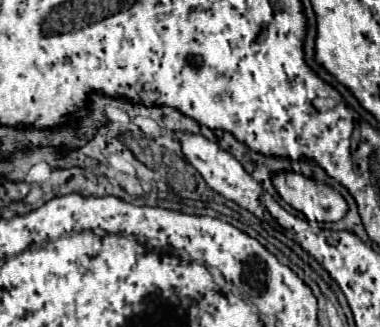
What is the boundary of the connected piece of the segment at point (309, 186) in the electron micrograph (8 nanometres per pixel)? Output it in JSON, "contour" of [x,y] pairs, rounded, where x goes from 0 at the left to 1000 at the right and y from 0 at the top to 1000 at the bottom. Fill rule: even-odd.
{"contour":[[[729,526],[729,538],[718,538],[718,569],[755,624],[808,667],[824,654],[834,679],[887,679],[918,642],[908,606],[876,569],[834,563],[792,526]]]}

